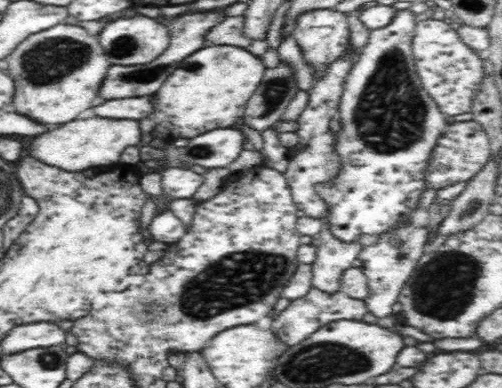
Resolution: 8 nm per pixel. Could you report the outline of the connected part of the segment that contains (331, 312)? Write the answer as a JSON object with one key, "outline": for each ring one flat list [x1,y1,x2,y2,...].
{"outline":[[311,287,305,296,291,301,287,308,274,317,270,330,273,330,277,338,283,339,290,347,300,343,302,339,306,339,310,334,330,322,335,322,336,320,361,320,367,312,369,312,369,309,364,300,351,298,340,290,327,293]]}

